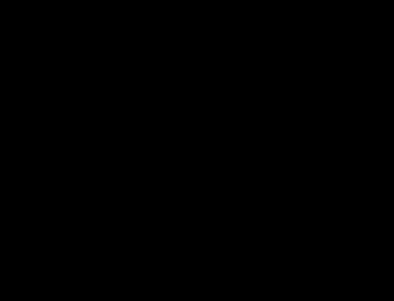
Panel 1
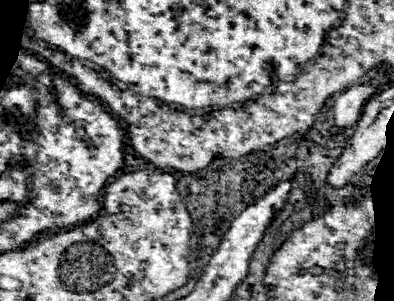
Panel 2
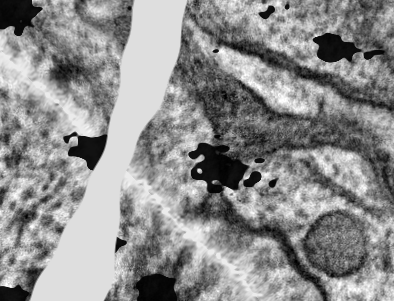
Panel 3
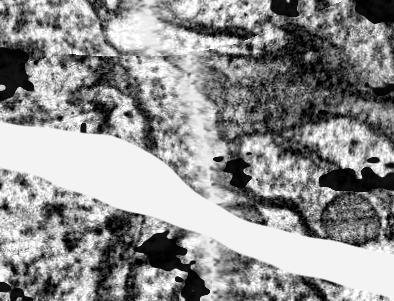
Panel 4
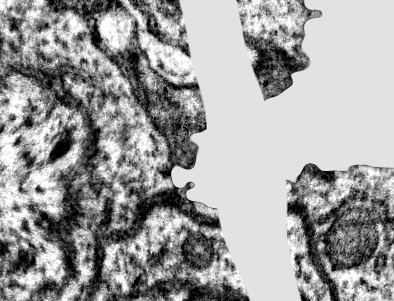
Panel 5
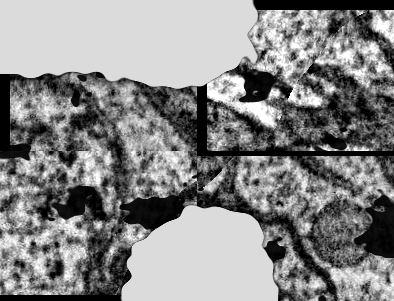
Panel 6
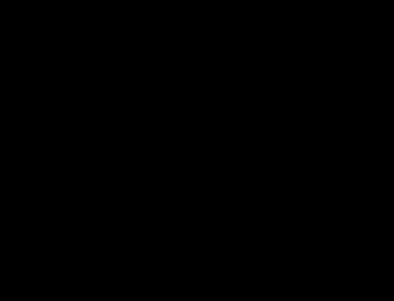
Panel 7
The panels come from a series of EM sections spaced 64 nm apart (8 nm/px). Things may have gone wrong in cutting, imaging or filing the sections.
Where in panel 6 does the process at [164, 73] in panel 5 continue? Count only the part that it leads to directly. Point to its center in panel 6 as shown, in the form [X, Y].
[267, 107]

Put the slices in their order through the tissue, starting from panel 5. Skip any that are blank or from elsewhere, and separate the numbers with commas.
5, 4, 6, 3, 2

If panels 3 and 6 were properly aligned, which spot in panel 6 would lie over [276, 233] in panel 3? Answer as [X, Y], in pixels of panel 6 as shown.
[284, 227]

